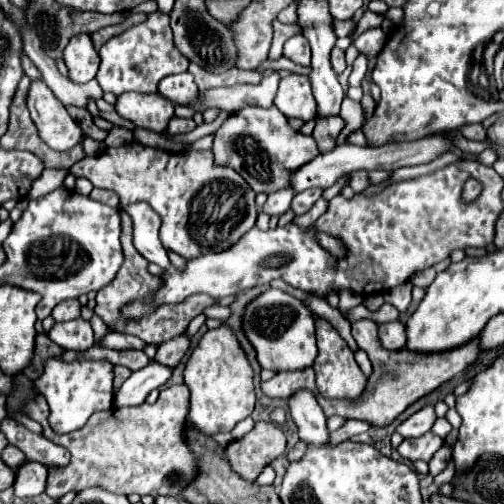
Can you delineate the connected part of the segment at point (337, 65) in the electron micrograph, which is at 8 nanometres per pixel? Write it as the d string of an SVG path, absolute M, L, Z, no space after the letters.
M335 48L335 50L331 52L331 64L333 64L335 74L339 76L339 74L345 70L345 52L339 50L339 48Z

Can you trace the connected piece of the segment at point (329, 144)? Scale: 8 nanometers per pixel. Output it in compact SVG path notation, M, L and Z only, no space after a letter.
M317 116L317 126L313 130L313 138L321 152L333 150L335 140L339 132L343 130L343 118L341 116Z

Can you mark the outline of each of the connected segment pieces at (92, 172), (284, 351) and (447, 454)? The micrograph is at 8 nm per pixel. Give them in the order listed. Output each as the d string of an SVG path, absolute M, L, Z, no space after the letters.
M135 142L105 148L97 156L85 156L71 172L89 178L95 188L113 190L125 206L131 202L151 204L163 220L159 230L163 248L185 260L231 248L257 222L255 192L239 178L239 174L235 174L235 170L215 166L211 150L183 150L171 154Z
M269 288L251 302L247 302L243 312L243 332L251 346L255 348L257 362L265 370L287 372L303 370L315 362L317 344L315 344L315 324L309 308L301 300L285 294L283 290Z
M443 446L443 448L429 460L429 476L437 476L439 472L443 472L449 460L451 460L451 448Z

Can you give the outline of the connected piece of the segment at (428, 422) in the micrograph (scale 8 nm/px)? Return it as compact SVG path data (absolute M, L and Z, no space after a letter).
M425 406L425 408L421 408L419 412L415 412L413 416L409 416L403 424L399 424L399 426L397 426L397 432L399 432L403 438L423 436L425 432L431 430L433 422L435 422L433 406Z

